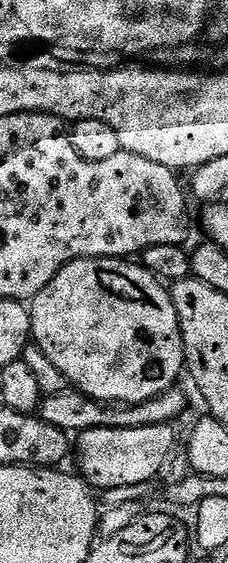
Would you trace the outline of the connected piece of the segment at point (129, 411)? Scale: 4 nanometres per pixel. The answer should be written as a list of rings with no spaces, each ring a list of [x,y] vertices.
[[[181,387],[168,389],[155,399],[144,401],[142,405],[122,407],[112,403],[96,401],[80,391],[66,391],[59,395],[45,397],[41,402],[39,416],[42,421],[51,423],[51,427],[59,427],[70,435],[78,435],[89,428],[141,428],[153,424],[167,425],[176,422],[176,417],[185,409],[185,393]]]

